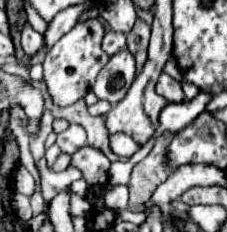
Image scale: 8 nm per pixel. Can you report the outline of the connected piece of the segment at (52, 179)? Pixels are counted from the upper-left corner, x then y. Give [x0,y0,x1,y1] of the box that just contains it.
[35,158,81,212]

